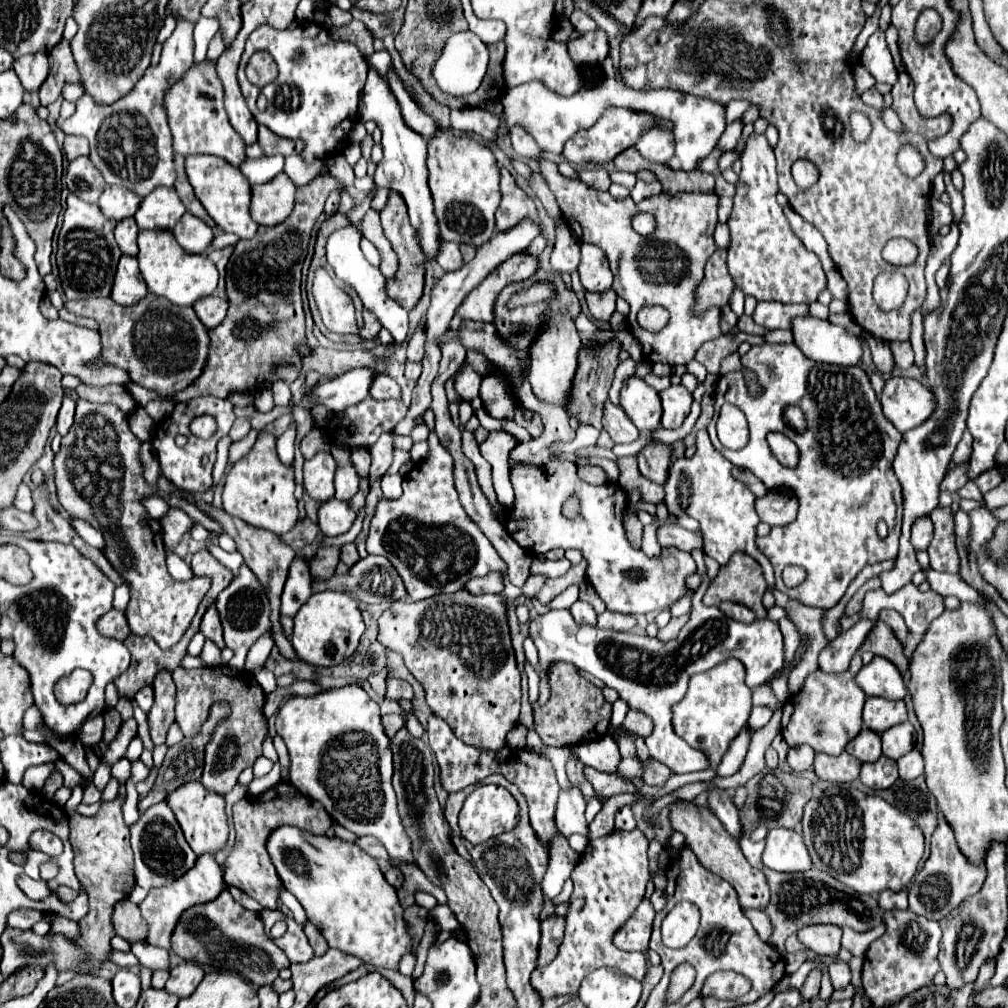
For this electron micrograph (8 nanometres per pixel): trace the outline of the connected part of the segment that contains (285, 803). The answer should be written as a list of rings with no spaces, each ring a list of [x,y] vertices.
[[[277,783],[275,787],[271,787],[269,791],[261,793],[255,799],[237,801],[233,805],[233,823],[235,823],[237,839],[231,855],[225,861],[225,875],[223,875],[225,883],[239,887],[243,893],[253,897],[265,909],[277,907],[279,891],[283,889],[283,883],[265,847],[269,835],[281,825],[295,825],[313,835],[323,835],[333,825],[331,817],[327,817],[327,811],[323,809],[323,805],[319,805],[319,801],[311,801],[309,797],[303,797],[289,783]]]

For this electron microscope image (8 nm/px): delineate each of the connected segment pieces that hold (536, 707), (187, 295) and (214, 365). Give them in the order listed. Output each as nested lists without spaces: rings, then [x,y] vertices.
[[[553,663],[547,671],[547,681],[551,687],[551,697],[545,705],[533,703],[535,731],[541,741],[549,747],[565,747],[581,741],[597,741],[605,737],[607,725],[611,721],[611,703],[603,699],[599,687],[583,679],[575,665],[571,663]]]
[[[167,229],[139,231],[139,269],[153,295],[167,297],[175,305],[193,305],[199,297],[211,295],[217,287],[217,267],[207,255],[193,255],[179,247],[173,233]]]
[[[319,175],[309,185],[297,187],[295,209],[293,209],[291,217],[287,217],[287,221],[283,221],[277,227],[259,227],[259,231],[253,239],[239,241],[235,245],[235,251],[227,263],[227,277],[225,277],[227,299],[229,299],[227,317],[223,319],[221,325],[217,325],[215,329],[209,331],[211,343],[209,343],[209,355],[207,355],[203,373],[187,389],[175,393],[173,395],[175,401],[189,401],[193,397],[207,395],[207,391],[213,397],[223,397],[223,399],[231,391],[255,393],[257,387],[265,387],[265,381],[271,375],[271,367],[279,359],[289,359],[293,365],[279,367],[277,373],[271,375],[273,379],[295,381],[295,377],[299,377],[303,359],[299,357],[299,353],[295,353],[295,341],[299,341],[299,337],[303,337],[303,341],[305,341],[305,313],[301,307],[301,291],[299,291],[301,267],[303,267],[303,259],[307,255],[307,243],[309,243],[311,229],[313,229],[315,221],[319,219],[319,215],[323,213],[323,205],[333,189],[343,189],[343,185],[331,175]]]

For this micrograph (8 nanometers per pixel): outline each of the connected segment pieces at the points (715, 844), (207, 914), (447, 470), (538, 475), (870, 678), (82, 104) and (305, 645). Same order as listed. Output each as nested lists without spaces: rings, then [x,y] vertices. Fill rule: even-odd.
[[[675,803],[671,807],[671,825],[675,831],[685,835],[685,843],[697,855],[701,865],[705,865],[705,869],[709,869],[711,873],[719,875],[721,879],[725,879],[727,883],[733,885],[733,889],[739,895],[741,907],[765,909],[765,905],[769,901],[769,885],[767,885],[765,873],[761,869],[755,869],[749,865],[749,861],[741,853],[737,841],[723,829],[723,825],[719,825],[719,819],[709,809],[697,809],[691,803],[687,803],[687,805]]]
[[[223,893],[203,905],[193,905],[179,917],[171,935],[171,949],[185,961],[209,965],[215,971],[235,973],[253,985],[267,985],[277,979],[277,973],[289,967],[287,955],[265,935],[259,913],[241,907],[229,893]]]
[[[435,433],[429,435],[429,457],[415,465],[403,479],[403,495],[399,499],[381,499],[371,519],[367,537],[367,553],[387,557],[407,585],[411,601],[435,597],[439,593],[455,593],[473,577],[485,577],[491,571],[503,575],[502,595],[509,599],[523,594],[507,579],[507,563],[499,557],[495,547],[487,541],[483,531],[463,513],[457,491],[453,487],[451,455],[439,445]],[[459,559],[465,559],[463,577],[451,575]]]
[[[563,459],[547,465],[515,463],[511,467],[511,483],[515,489],[515,503],[507,511],[503,509],[505,529],[511,539],[527,551],[535,547],[535,555],[543,555],[551,549],[581,551],[583,559],[587,561],[585,575],[609,611],[627,615],[663,611],[687,593],[685,577],[697,571],[691,553],[685,553],[685,559],[683,553],[679,555],[681,559],[677,561],[677,575],[673,575],[665,571],[659,559],[649,559],[643,551],[627,545],[623,529],[627,497],[621,491],[621,499],[617,499],[619,485],[589,485],[577,477],[575,463]],[[575,491],[585,495],[585,507],[581,509],[579,517],[565,519],[561,515],[563,501]]]
[[[873,657],[873,661],[857,673],[857,681],[867,695],[883,699],[903,699],[907,695],[901,671],[885,657]]]
[[[179,19],[173,35],[163,43],[161,61],[157,67],[149,67],[143,79],[119,101],[111,105],[99,105],[91,95],[83,95],[77,101],[77,111],[69,119],[59,119],[57,127],[65,135],[83,135],[91,143],[91,161],[103,173],[109,185],[123,185],[141,197],[149,195],[155,187],[173,187],[177,179],[175,153],[171,145],[171,129],[167,123],[167,111],[163,107],[165,93],[183,77],[193,65],[193,25],[187,19]]]
[[[321,591],[313,593],[307,603],[297,611],[291,643],[305,663],[331,667],[343,663],[349,655],[353,655],[363,631],[365,623],[355,599],[341,591]]]

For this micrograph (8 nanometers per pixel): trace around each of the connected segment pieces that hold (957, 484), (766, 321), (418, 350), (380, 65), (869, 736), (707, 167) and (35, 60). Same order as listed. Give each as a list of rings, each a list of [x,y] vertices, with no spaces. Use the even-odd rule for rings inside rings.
[[[959,465],[957,469],[949,471],[941,483],[941,491],[957,493],[967,483],[967,465]]]
[[[759,301],[753,319],[757,325],[765,329],[791,329],[791,319],[799,315],[807,315],[809,305],[785,305],[777,301]]]
[[[425,321],[418,324],[415,332],[410,336],[407,343],[407,359],[412,362],[421,362],[425,354]]]
[[[375,51],[367,61],[369,61],[369,65],[373,63],[387,77],[387,67],[391,65],[391,55],[387,51]]]
[[[863,729],[849,745],[847,751],[857,757],[861,763],[873,763],[881,757],[881,737],[871,731],[871,729]]]
[[[713,149],[713,151],[707,155],[707,159],[703,159],[703,161],[697,165],[697,169],[715,175],[715,173],[717,173],[717,159],[719,159],[719,155],[721,155],[721,151]]]
[[[35,53],[35,55],[23,55],[19,59],[15,59],[13,65],[15,73],[19,75],[23,87],[27,91],[37,91],[43,81],[49,75],[49,63],[47,63],[47,55],[45,53]]]

